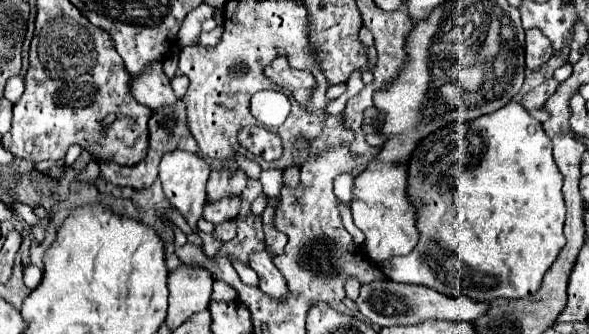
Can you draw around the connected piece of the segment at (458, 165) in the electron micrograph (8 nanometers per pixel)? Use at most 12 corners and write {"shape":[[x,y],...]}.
{"shape":[[519,102],[427,136],[421,240],[381,270],[479,302],[535,294],[565,244]]}

